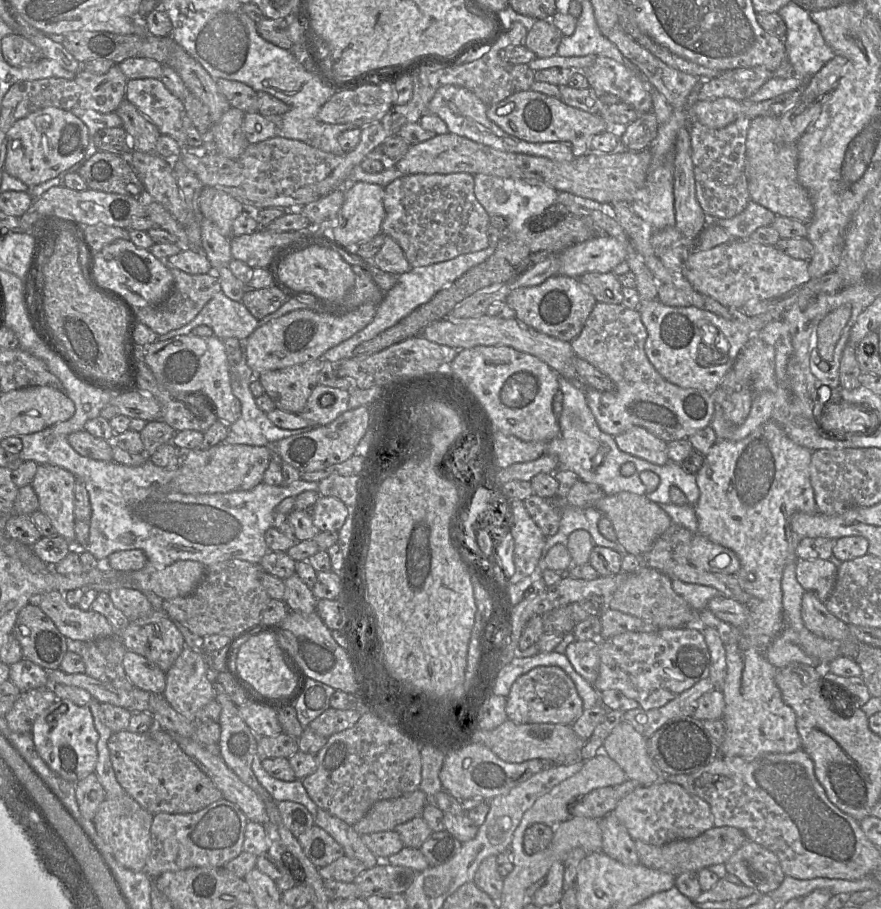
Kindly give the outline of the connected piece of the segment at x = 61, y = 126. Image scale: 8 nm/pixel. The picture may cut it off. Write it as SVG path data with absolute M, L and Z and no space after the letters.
M46 107L17 120L7 132L4 170L27 186L55 178L79 162L88 146L88 127L71 111Z

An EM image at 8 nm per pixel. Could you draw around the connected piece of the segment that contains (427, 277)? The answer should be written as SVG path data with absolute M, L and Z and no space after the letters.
M489 245L487 248L477 252L459 255L453 259L427 266L414 267L410 271L400 274L394 287L384 293L384 297L377 306L377 311L372 321L349 339L328 349L320 359L336 362L344 358L352 357L353 350L359 344L373 339L376 335L406 317L414 309L427 303L441 289L450 285L472 267L484 262L494 253L495 249L496 245Z

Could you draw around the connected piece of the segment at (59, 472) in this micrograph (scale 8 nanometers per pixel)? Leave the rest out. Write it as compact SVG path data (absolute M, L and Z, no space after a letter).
M38 464L31 486L35 490L39 509L43 512L57 535L70 544L76 541L74 484L75 476L68 470L49 464Z

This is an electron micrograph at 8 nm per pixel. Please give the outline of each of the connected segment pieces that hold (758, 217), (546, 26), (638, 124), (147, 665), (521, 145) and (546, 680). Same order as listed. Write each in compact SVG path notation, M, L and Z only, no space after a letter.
M750 200L746 208L738 215L716 220L731 236L730 241L746 241L747 238L758 228L770 226L776 218L771 210Z
M551 19L535 20L528 31L524 45L533 51L538 58L549 58L556 55L563 38L561 31Z
M651 110L641 115L636 121L628 124L621 136L621 143L626 150L639 152L648 149L656 137L658 122Z
M127 650L123 658L123 667L136 688L151 694L163 694L166 687L166 675L155 663Z
M444 85L436 91L429 103L427 113L439 116L446 123L449 132L500 151L541 156L559 162L574 159L570 147L565 143L531 143L506 133L488 118L487 110L488 106L466 88Z
M538 666L518 677L508 696L505 711L518 724L553 723L571 725L583 713L583 701L568 674L557 666Z

